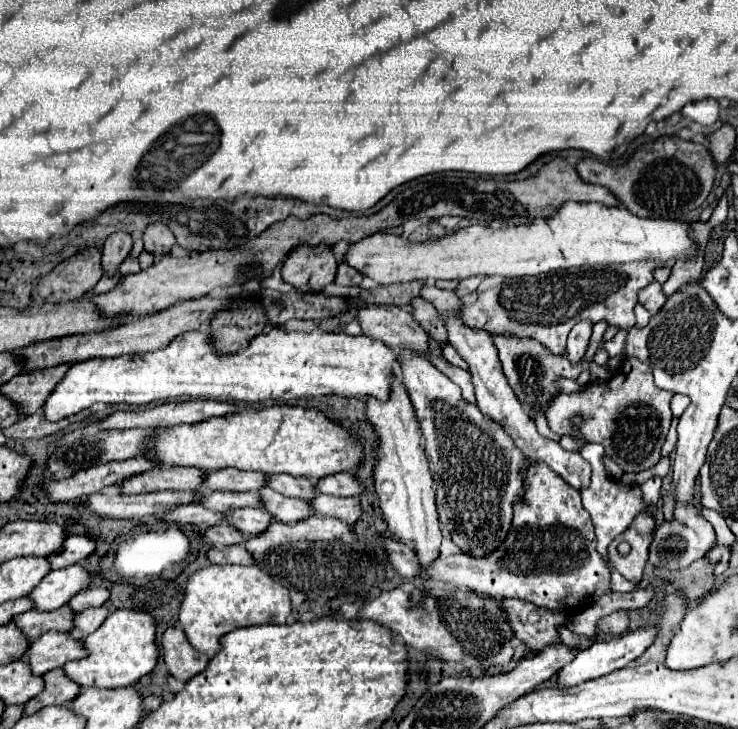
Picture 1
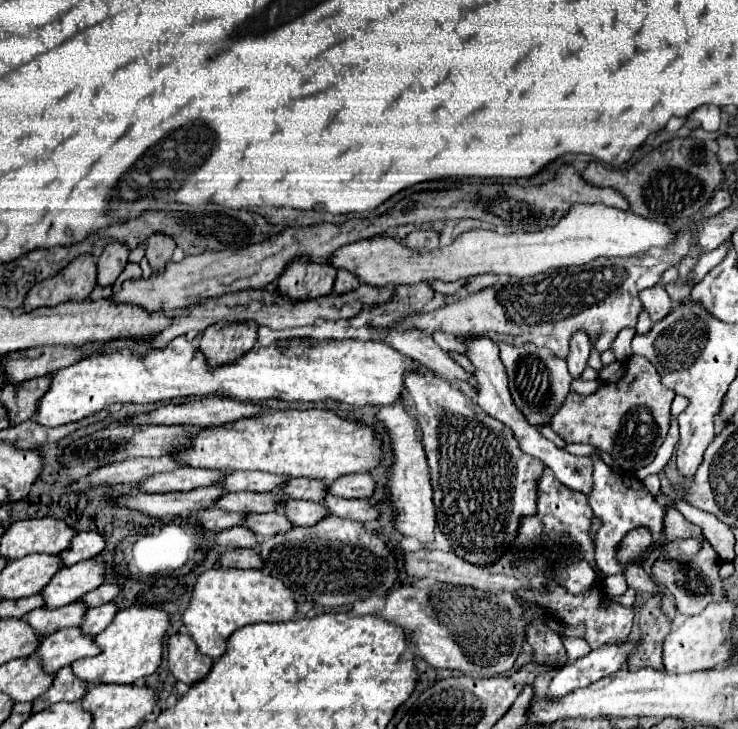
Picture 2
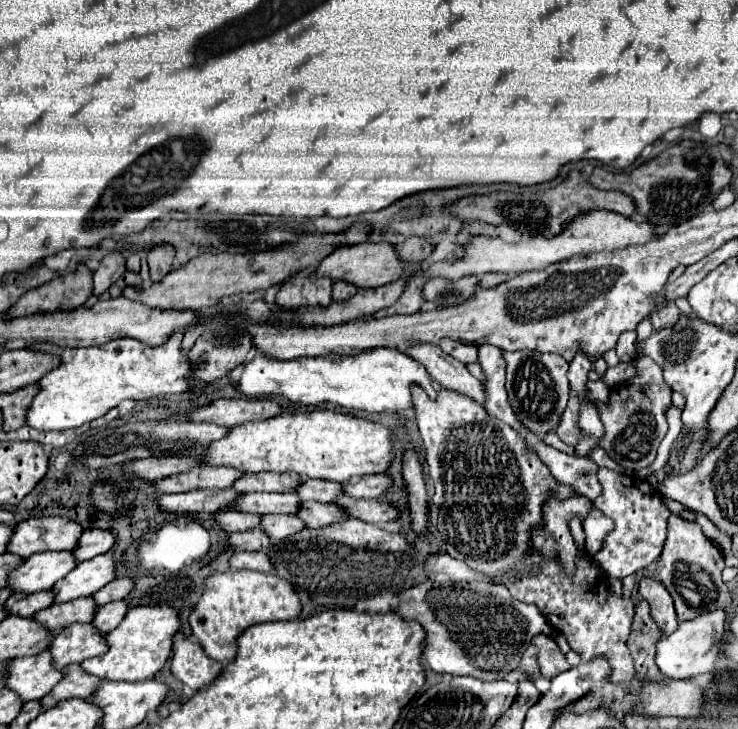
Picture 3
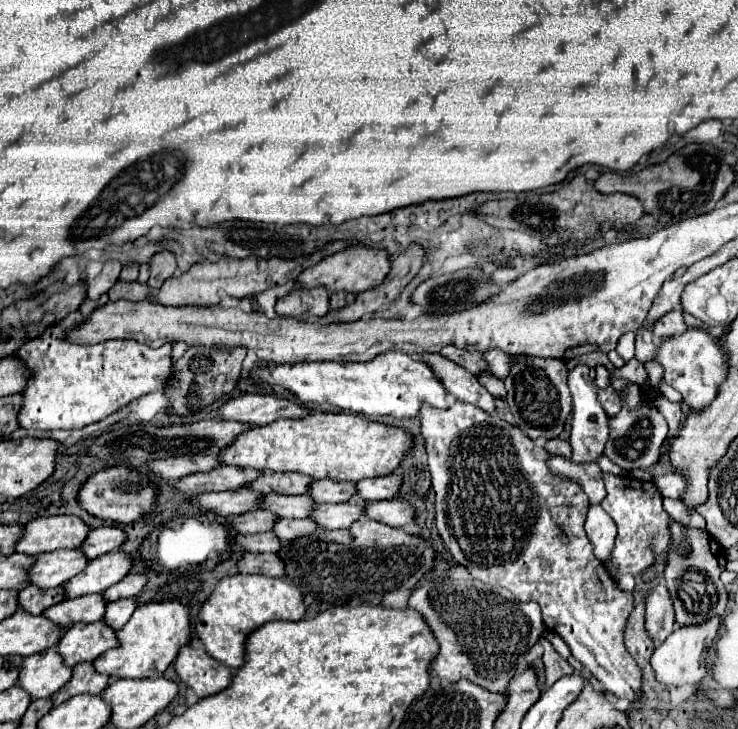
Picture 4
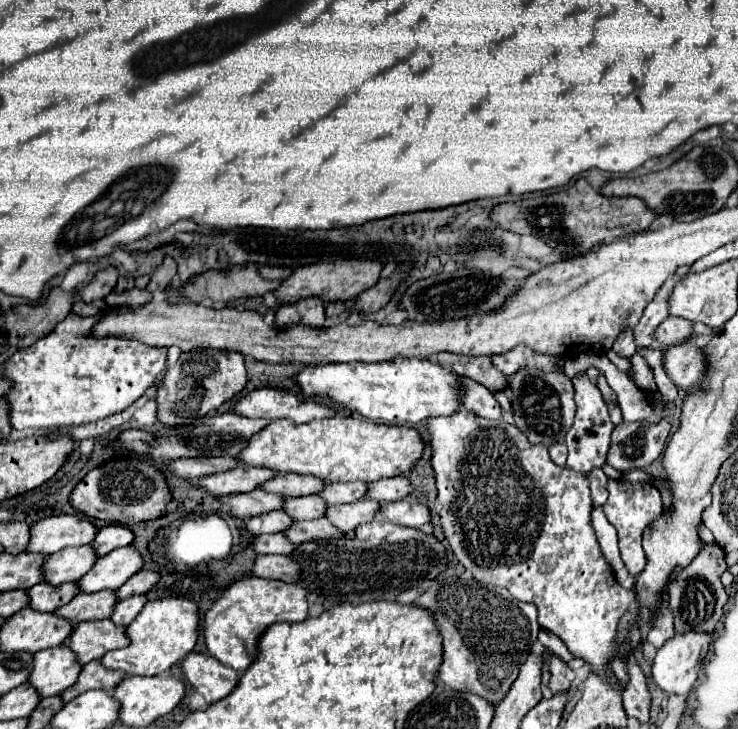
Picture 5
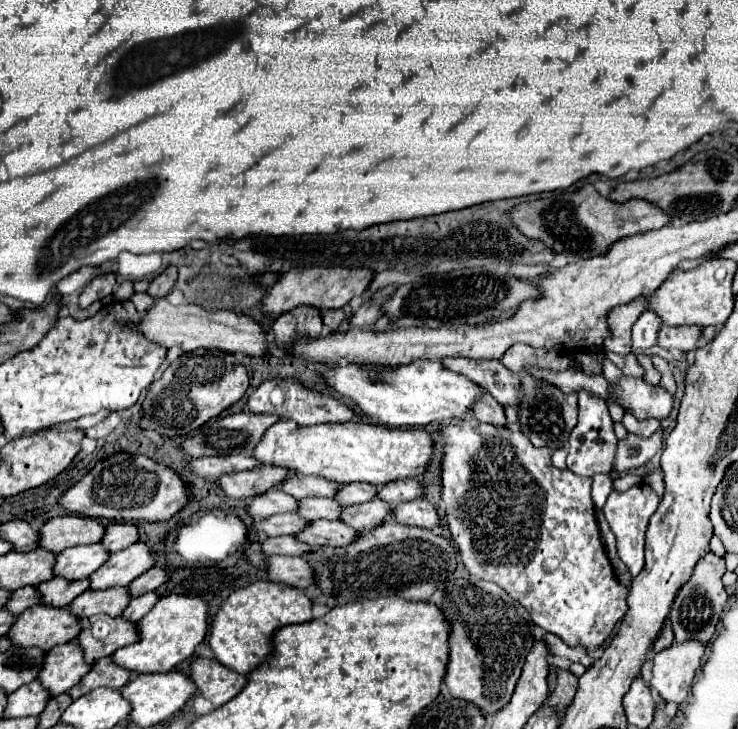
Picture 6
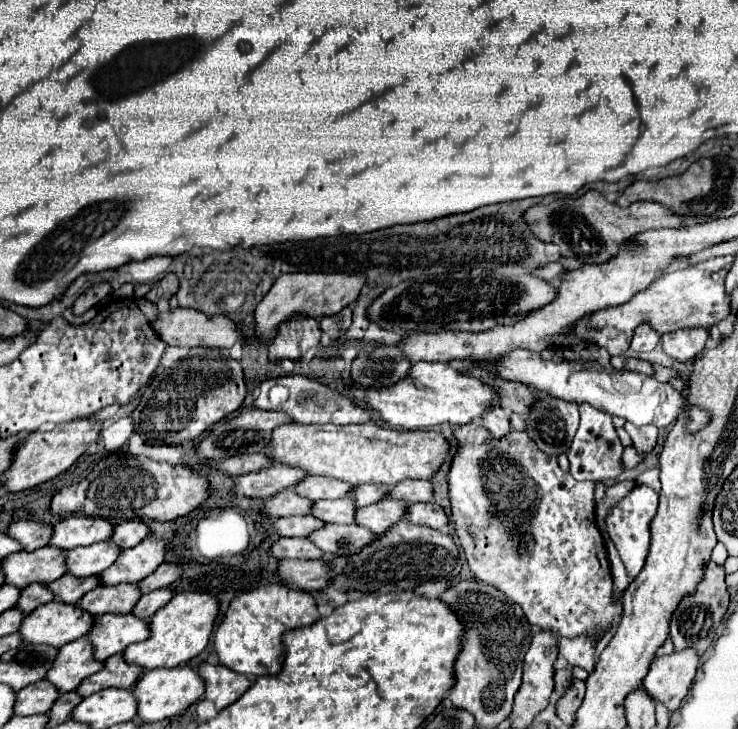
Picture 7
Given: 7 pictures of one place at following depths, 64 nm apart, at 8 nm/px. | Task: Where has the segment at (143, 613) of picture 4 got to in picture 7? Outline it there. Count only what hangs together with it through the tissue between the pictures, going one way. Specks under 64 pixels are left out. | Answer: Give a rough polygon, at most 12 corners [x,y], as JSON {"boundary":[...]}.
{"boundary":[[174,594],[148,640],[122,652],[142,670],[176,668],[206,648],[218,600]]}

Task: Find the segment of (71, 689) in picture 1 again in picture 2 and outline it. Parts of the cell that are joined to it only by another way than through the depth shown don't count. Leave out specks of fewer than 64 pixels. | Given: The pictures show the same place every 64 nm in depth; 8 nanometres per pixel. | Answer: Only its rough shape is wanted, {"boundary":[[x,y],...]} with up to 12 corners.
{"boundary":[[70,666],[54,672],[50,690],[32,702],[32,712],[56,702],[78,702],[86,684]]}

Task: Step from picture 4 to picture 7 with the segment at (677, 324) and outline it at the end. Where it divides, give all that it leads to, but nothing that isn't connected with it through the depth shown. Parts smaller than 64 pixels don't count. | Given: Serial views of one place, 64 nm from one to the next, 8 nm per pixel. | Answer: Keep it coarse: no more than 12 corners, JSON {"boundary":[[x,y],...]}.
{"boundary":[[680,328],[660,338],[660,348],[688,362],[704,350],[706,328]]}

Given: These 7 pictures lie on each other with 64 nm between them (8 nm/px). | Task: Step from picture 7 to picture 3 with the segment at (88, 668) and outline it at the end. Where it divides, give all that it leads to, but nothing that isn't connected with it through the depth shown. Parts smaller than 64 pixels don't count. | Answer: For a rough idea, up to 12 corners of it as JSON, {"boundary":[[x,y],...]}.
{"boundary":[[48,652],[14,658],[4,686],[40,700],[62,678]]}

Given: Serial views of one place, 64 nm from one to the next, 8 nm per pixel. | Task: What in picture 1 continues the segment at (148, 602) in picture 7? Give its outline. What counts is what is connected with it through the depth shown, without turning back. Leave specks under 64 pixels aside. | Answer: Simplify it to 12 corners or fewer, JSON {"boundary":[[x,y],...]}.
{"boundary":[[106,606],[88,608],[74,616],[70,636],[86,638],[108,616]]}

